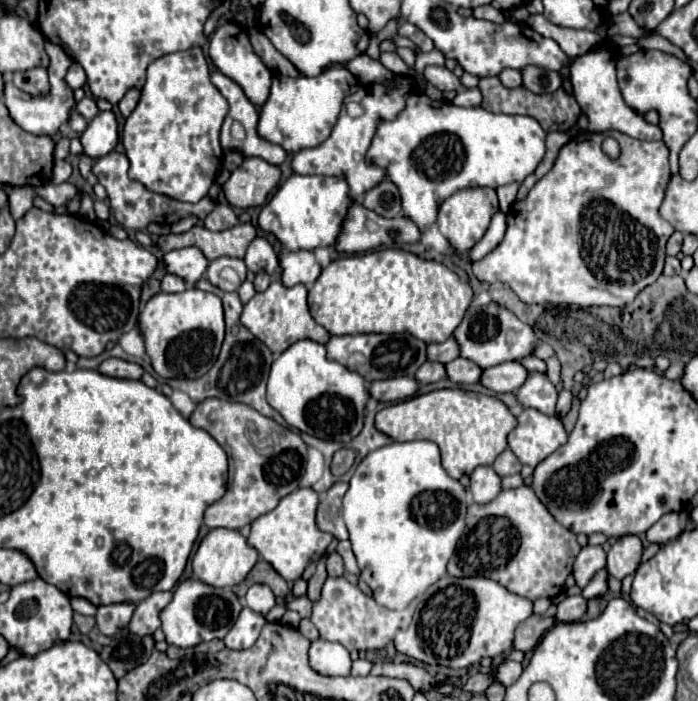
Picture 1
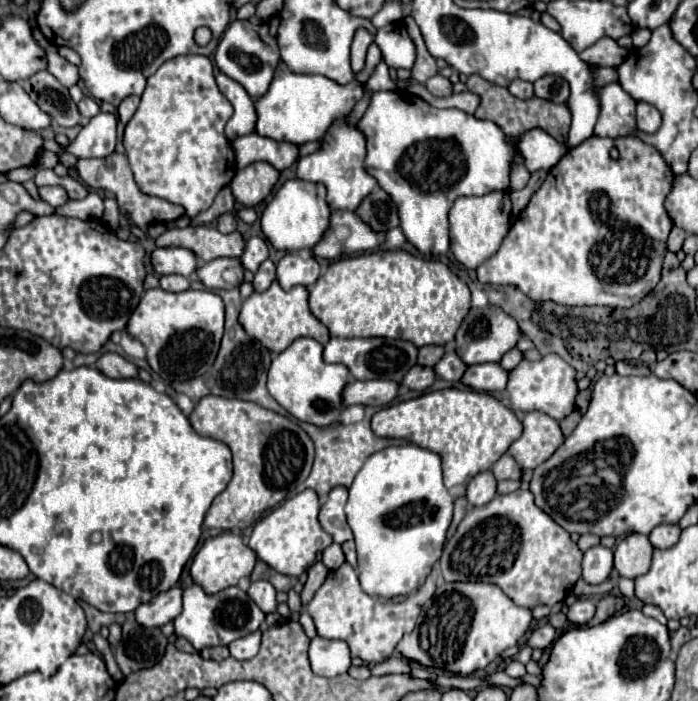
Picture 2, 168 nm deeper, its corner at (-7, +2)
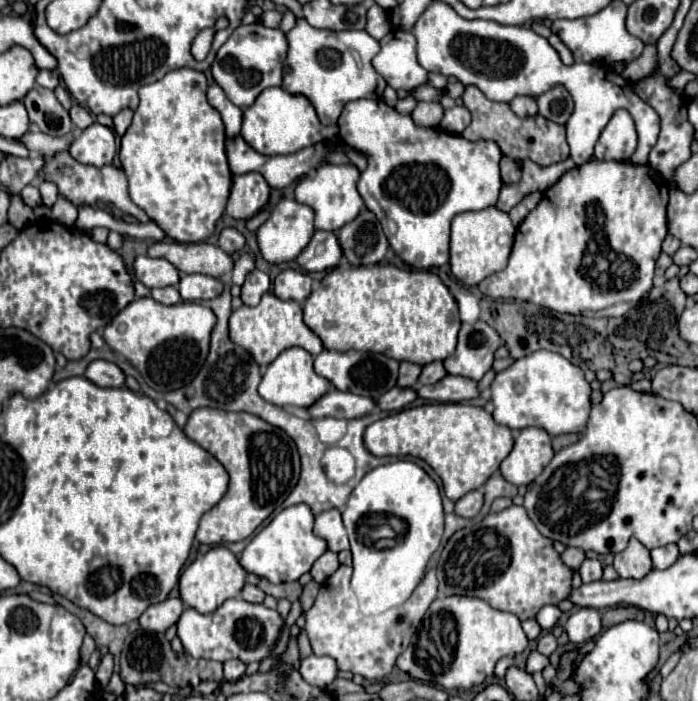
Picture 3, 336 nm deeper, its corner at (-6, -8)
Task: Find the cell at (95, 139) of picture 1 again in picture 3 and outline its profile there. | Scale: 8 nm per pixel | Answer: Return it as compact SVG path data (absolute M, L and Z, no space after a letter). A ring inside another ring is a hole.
M102 124L88 126L80 138L76 138L70 146L72 158L76 158L82 164L92 166L104 166L110 164L116 154L116 140L114 132Z

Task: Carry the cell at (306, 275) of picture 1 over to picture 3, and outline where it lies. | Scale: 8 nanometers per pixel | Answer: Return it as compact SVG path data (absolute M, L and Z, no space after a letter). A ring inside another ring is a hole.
M286 268L274 280L274 294L282 300L304 302L312 292L312 278L306 272Z

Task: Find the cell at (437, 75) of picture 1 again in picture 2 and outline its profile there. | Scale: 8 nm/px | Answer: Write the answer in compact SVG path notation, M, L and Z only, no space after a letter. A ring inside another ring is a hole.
M433 76L433 78L429 78L427 82L425 82L425 88L433 94L433 96L437 96L437 98L441 98L441 96L451 96L451 92L453 92L453 84L447 80L447 78L443 78L443 76Z

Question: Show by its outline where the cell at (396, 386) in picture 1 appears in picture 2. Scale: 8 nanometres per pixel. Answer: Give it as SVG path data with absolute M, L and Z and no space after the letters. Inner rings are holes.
M351 380L341 392L341 402L345 406L363 404L363 406L385 406L397 396L399 384L391 380Z

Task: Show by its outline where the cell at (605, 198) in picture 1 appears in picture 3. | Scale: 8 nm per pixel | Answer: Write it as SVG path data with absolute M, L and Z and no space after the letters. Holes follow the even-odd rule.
M592 156L582 166L576 166L572 170L568 170L566 174L562 174L558 178L558 182L552 184L544 192L542 202L538 202L538 206L534 210L530 210L530 214L524 218L524 222L516 230L516 242L514 242L508 266L504 270L484 278L478 284L478 288L484 296L490 296L490 298L520 298L520 300L526 300L526 302L532 302L532 304L538 304L538 306L544 306L550 310L558 310L564 314L582 314L582 316L594 316L594 312L602 312L614 304L640 302L640 300L648 298L648 294L652 290L656 260L662 252L660 248L666 238L666 204L668 204L668 182L648 164L630 164L630 162L620 162L620 160L602 162Z

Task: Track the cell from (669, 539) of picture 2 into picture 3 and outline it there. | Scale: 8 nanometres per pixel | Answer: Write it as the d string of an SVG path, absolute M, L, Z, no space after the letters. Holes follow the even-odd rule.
M666 544L666 546L660 546L660 548L654 548L650 550L652 554L652 562L654 562L654 568L668 568L676 562L678 558L678 546L676 544Z

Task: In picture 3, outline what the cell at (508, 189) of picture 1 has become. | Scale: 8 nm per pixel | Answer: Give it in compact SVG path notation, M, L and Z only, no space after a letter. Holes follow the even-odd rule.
M466 86L466 92L462 96L464 106L470 110L472 114L472 122L470 126L462 132L462 136L466 140L494 140L500 150L502 150L502 160L500 160L500 172L502 172L502 182L504 184L518 184L522 178L518 160L526 160L530 158L536 164L548 166L560 160L568 158L568 144L566 144L566 128L562 124L550 122L546 118L542 118L540 114L532 116L532 118L518 118L508 104L504 102L492 102L488 100L476 86Z

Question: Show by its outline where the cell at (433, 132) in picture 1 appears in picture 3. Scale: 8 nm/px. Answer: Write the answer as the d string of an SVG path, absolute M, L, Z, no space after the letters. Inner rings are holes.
M360 98L358 102L348 102L342 110L342 116L338 120L338 126L340 126L340 138L354 146L356 150L364 152L366 154L366 160L368 160L368 166L366 170L362 172L360 180L358 180L358 192L360 196L364 198L364 204L368 206L368 210L372 210L378 220L382 222L384 226L384 232L390 240L390 246L394 248L394 252L410 266L418 268L418 270L428 270L428 268L440 268L448 262L450 258L450 222L456 214L460 212L468 212L468 210L482 210L482 208L488 208L488 206L494 206L496 200L498 200L498 194L500 194L500 188L502 188L502 180L500 180L500 170L498 170L498 146L492 142L492 140L478 140L478 142L470 142L466 138L462 138L460 134L446 134L444 130L440 128L424 128L424 126L418 126L410 114L400 114L396 108L384 104L382 100L368 100L368 98Z

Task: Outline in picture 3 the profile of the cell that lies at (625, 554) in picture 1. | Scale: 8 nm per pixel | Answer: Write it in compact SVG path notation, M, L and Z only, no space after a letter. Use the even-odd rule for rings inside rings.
M630 540L628 546L614 556L614 568L620 578L644 578L652 570L648 548L638 540Z

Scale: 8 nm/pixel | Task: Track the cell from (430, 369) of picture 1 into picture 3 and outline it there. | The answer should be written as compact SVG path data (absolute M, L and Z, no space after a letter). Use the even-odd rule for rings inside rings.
M394 386L394 390L388 390L384 396L378 398L378 406L382 410L402 410L404 406L408 406L410 402L414 402L418 398L418 392L414 388L400 388Z

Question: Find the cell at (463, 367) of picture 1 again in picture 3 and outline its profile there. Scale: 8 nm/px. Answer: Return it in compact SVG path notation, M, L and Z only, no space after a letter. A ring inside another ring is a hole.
M436 360L436 362L430 362L430 364L426 364L426 366L422 368L420 384L436 384L436 382L440 382L444 376L446 376L444 362Z

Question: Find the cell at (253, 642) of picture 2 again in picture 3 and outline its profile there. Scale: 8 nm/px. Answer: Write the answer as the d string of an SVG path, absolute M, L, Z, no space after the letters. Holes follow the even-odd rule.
M228 660L224 662L224 678L226 680L238 680L246 672L246 664L238 660Z

